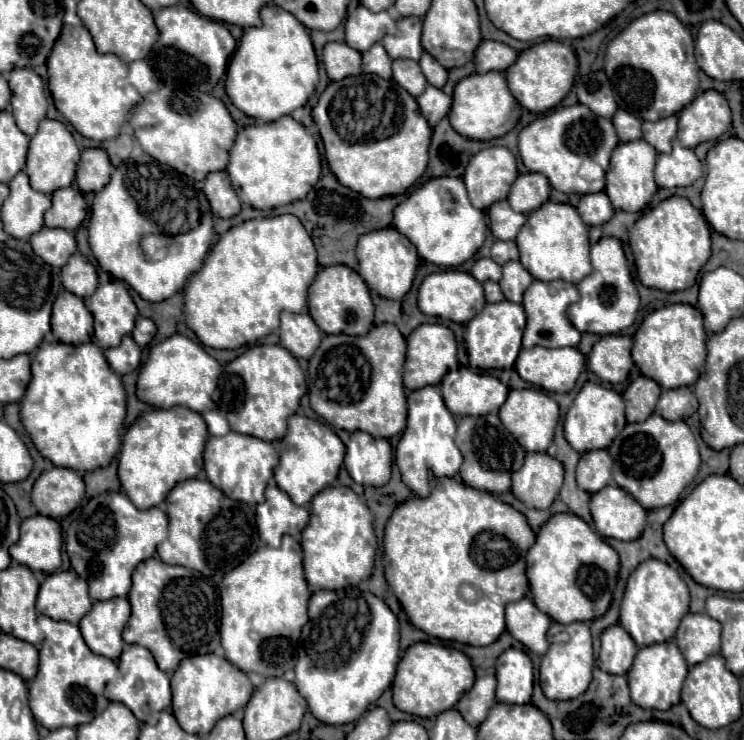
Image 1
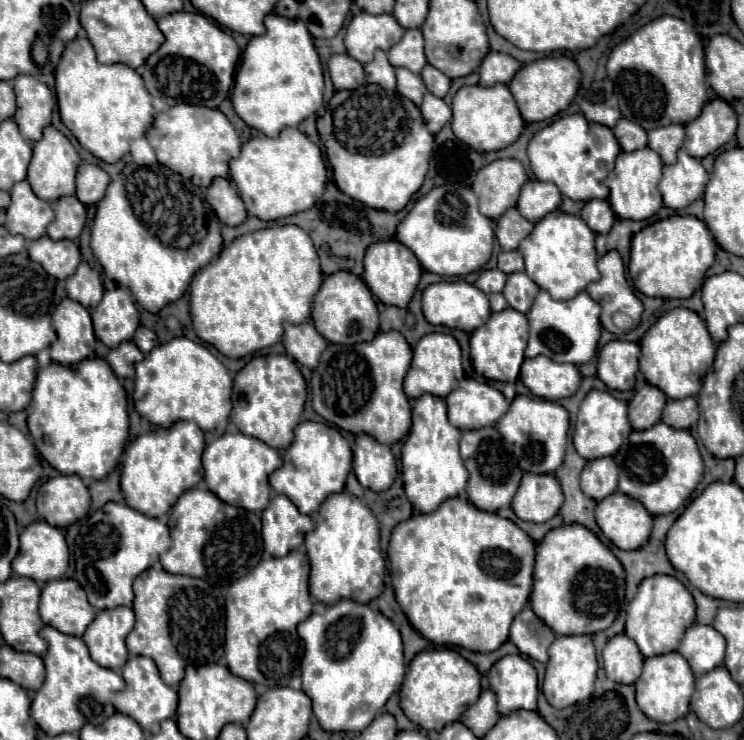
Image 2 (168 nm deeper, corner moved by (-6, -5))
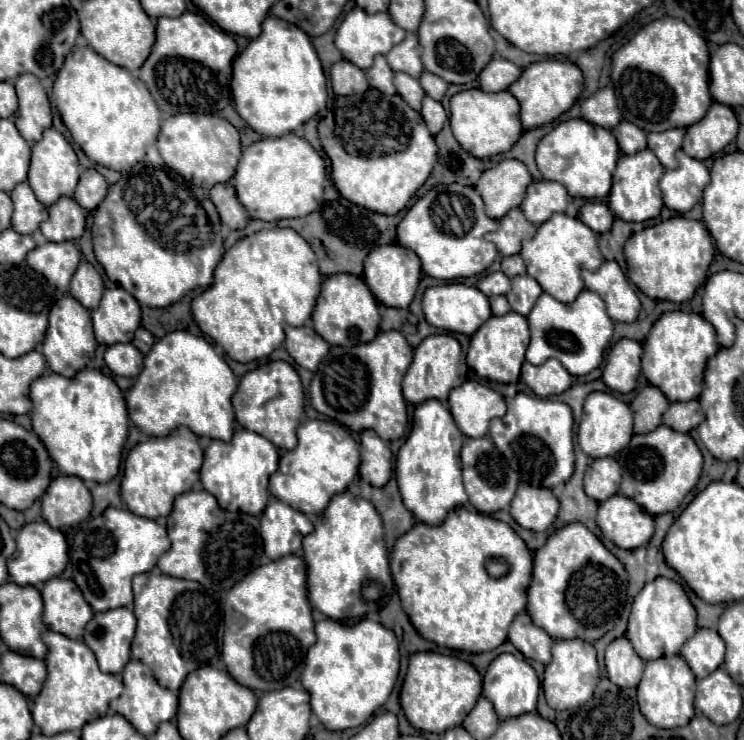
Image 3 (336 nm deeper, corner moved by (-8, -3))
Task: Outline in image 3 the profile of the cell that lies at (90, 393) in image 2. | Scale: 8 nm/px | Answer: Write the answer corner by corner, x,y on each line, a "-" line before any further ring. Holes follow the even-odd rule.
90,367
78,371
76,377
72,379
56,373
42,375
30,385
30,399
32,399
32,411
30,411
32,427
64,475
74,475
84,481
90,479
96,483
112,481
118,475
122,447
128,437
128,411
120,387
108,375

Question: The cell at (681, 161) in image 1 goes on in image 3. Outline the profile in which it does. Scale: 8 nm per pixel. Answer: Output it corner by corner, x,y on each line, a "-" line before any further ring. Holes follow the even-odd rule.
682,149
676,153
676,159
678,159
678,169
664,171
664,177
660,179
660,191
664,191
664,205
668,209
676,213
688,213
698,201
702,201
704,187
710,183
710,171
702,161
684,155

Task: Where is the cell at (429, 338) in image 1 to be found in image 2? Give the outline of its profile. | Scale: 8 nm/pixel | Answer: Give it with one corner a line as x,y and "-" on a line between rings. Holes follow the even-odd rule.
428,333
428,335
424,335
414,349
414,359
412,359
410,371
404,379
406,395
410,399
420,397
422,393
446,397
450,393
450,389
454,389
454,385
458,383
458,371
460,371
460,365
462,365
460,361
462,361
460,345
452,335
448,335
448,333

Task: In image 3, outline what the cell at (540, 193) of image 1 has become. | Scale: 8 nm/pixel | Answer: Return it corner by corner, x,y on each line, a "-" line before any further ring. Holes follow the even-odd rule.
534,181
526,191
524,203
520,205
524,217
534,225
548,221
554,213
564,213
566,207
568,191
556,181

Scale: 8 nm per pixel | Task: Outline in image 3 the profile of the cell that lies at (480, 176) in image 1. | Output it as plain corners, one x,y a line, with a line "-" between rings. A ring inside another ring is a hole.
506,159
484,171
476,191
486,205
486,215
490,219
502,219
510,209
520,207
530,183
532,175
526,165
516,159

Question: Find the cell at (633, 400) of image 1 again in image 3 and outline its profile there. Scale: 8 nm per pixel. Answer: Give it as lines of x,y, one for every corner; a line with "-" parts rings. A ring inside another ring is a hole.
644,387
630,403
634,413
634,433
650,433
662,423
662,415
668,409
668,399
658,387

